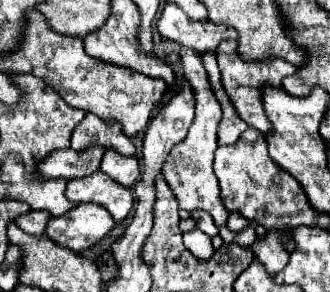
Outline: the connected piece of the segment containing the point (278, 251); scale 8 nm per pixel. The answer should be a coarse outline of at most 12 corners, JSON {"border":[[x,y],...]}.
{"border":[[275,232],[267,242],[255,244],[257,262],[273,276],[289,262],[289,252]]}

